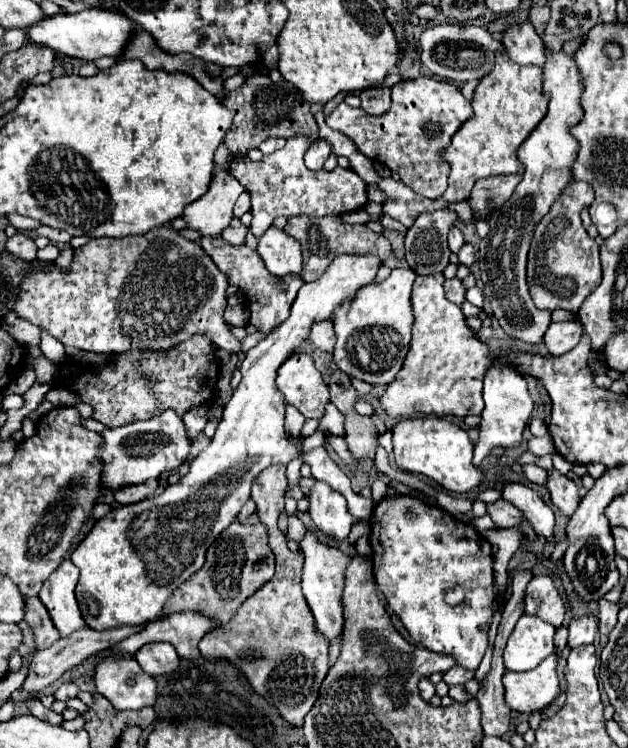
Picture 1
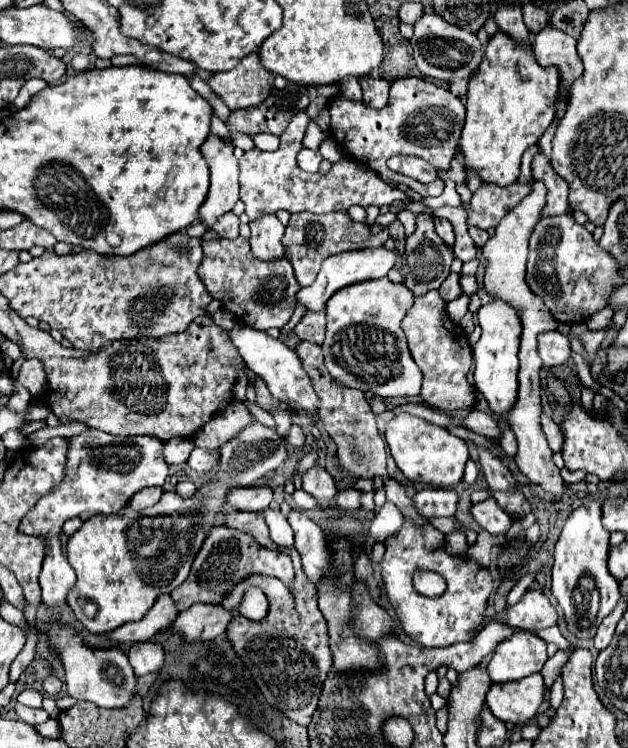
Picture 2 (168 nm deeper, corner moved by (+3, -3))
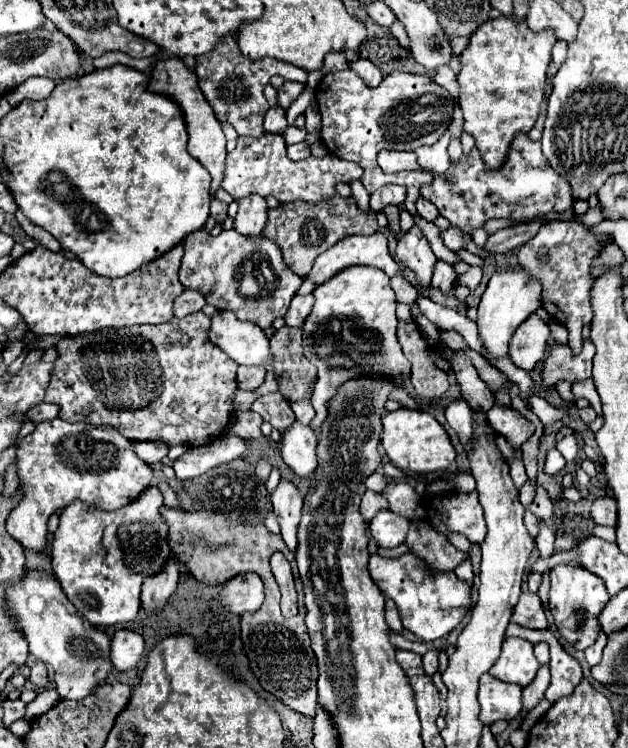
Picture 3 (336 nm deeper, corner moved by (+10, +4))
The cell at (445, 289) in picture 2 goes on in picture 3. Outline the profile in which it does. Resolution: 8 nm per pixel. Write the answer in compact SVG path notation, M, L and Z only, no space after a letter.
M438 260L434 266L434 276L432 276L432 288L438 288L442 292L452 292L456 280L456 272L450 264Z

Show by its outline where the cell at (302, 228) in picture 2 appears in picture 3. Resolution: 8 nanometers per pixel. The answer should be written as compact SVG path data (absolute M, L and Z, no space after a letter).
M334 196L330 200L308 204L308 202L286 202L278 208L268 212L268 224L264 228L264 236L272 242L276 242L282 250L284 262L288 268L298 274L306 276L314 264L314 258L340 242L346 236L354 234L374 234L378 230L376 218L372 214L364 214L356 208L354 198L342 198Z

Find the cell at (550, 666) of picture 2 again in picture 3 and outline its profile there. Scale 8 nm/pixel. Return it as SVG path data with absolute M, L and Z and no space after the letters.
M544 664L544 666L540 666L536 678L534 678L534 680L524 688L524 692L522 692L524 710L532 710L532 708L544 698L544 692L546 692L548 684L550 684L550 670L548 670L548 666Z

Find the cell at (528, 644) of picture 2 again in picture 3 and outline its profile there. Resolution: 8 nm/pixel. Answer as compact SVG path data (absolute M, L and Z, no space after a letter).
M504 638L502 654L490 668L490 674L504 682L528 686L534 680L538 668L540 662L534 656L532 644L528 644L524 638Z

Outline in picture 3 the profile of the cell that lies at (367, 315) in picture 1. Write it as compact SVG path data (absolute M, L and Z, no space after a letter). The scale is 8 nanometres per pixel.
M372 266L344 268L328 282L316 286L314 296L316 302L302 332L304 354L318 368L318 382L312 394L316 416L310 422L312 428L318 430L326 418L328 398L332 398L344 382L364 378L364 374L380 374L404 384L410 376L410 366L396 338L396 294L390 278L382 270Z

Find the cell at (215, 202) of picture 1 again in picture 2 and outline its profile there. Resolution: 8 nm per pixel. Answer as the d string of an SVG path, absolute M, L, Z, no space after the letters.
M209 133L199 149L211 171L211 187L205 203L201 205L201 223L213 225L223 213L229 213L239 201L239 165L233 155L233 145L219 135Z

